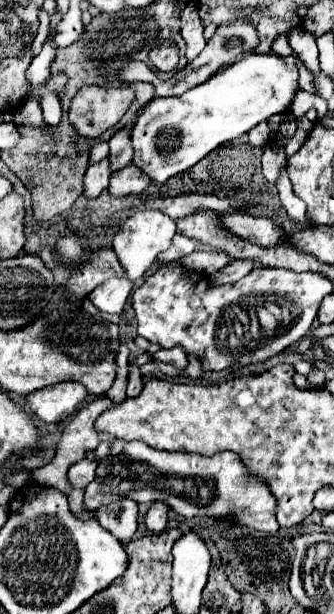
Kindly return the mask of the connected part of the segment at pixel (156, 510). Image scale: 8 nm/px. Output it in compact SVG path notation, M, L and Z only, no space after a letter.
M154 501L152 507L150 507L150 511L146 513L146 519L144 519L146 527L148 527L152 533L164 531L164 529L166 529L166 523L168 523L168 511L170 511L170 507L168 507L166 503Z

